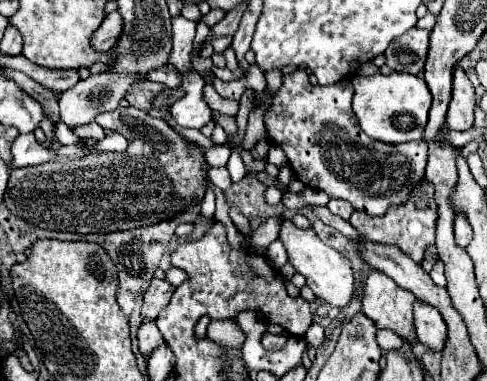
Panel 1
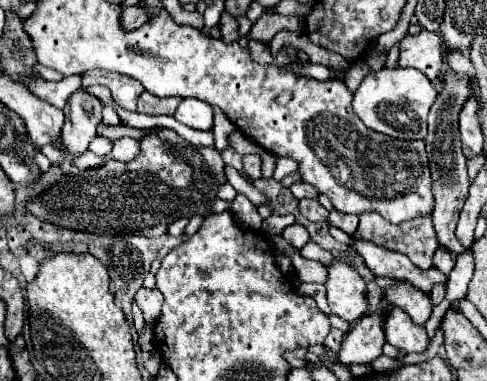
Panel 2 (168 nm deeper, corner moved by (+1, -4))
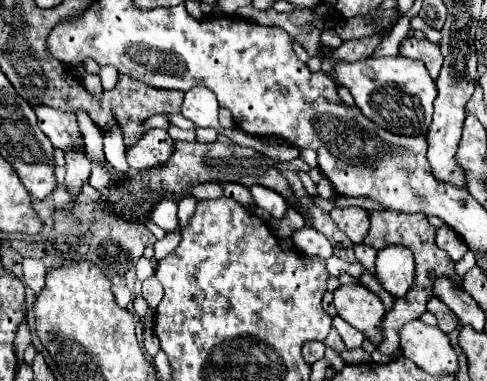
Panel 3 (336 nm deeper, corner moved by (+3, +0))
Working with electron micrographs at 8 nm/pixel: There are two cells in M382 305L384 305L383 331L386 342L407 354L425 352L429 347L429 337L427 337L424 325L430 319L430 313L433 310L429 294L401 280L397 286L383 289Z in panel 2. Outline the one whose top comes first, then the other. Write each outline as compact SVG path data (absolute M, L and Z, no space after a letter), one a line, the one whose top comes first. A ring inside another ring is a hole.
M401 280L401 283L395 287L384 288L383 298L390 304L398 306L399 309L403 309L419 327L424 328L430 319L433 303L429 294L413 287L409 282Z
M383 298L383 331L386 342L398 350L409 353L423 353L429 347L426 330L413 323L403 309L390 304Z

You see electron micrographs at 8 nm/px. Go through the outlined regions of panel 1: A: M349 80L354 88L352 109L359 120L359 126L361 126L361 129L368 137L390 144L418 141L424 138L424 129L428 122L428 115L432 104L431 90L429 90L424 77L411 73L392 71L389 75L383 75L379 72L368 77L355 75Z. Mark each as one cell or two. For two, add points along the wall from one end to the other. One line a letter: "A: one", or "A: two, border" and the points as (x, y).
A: one

